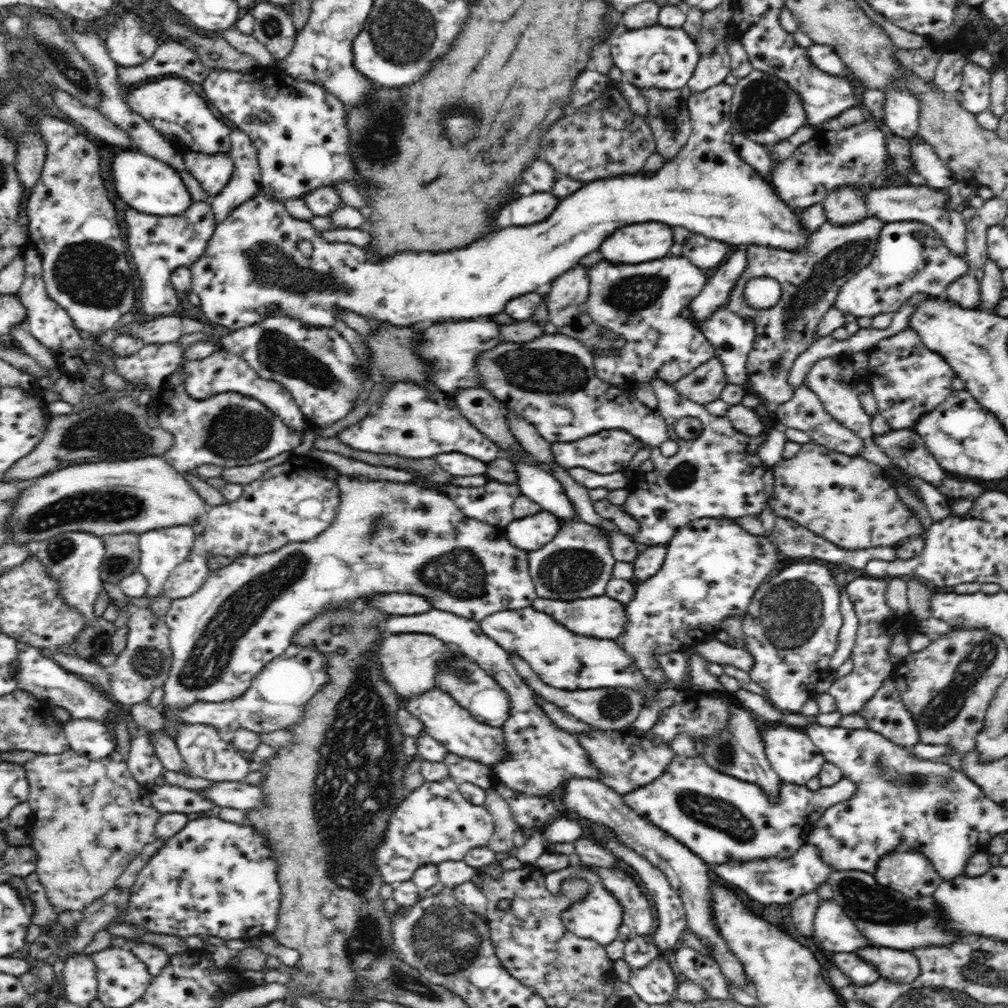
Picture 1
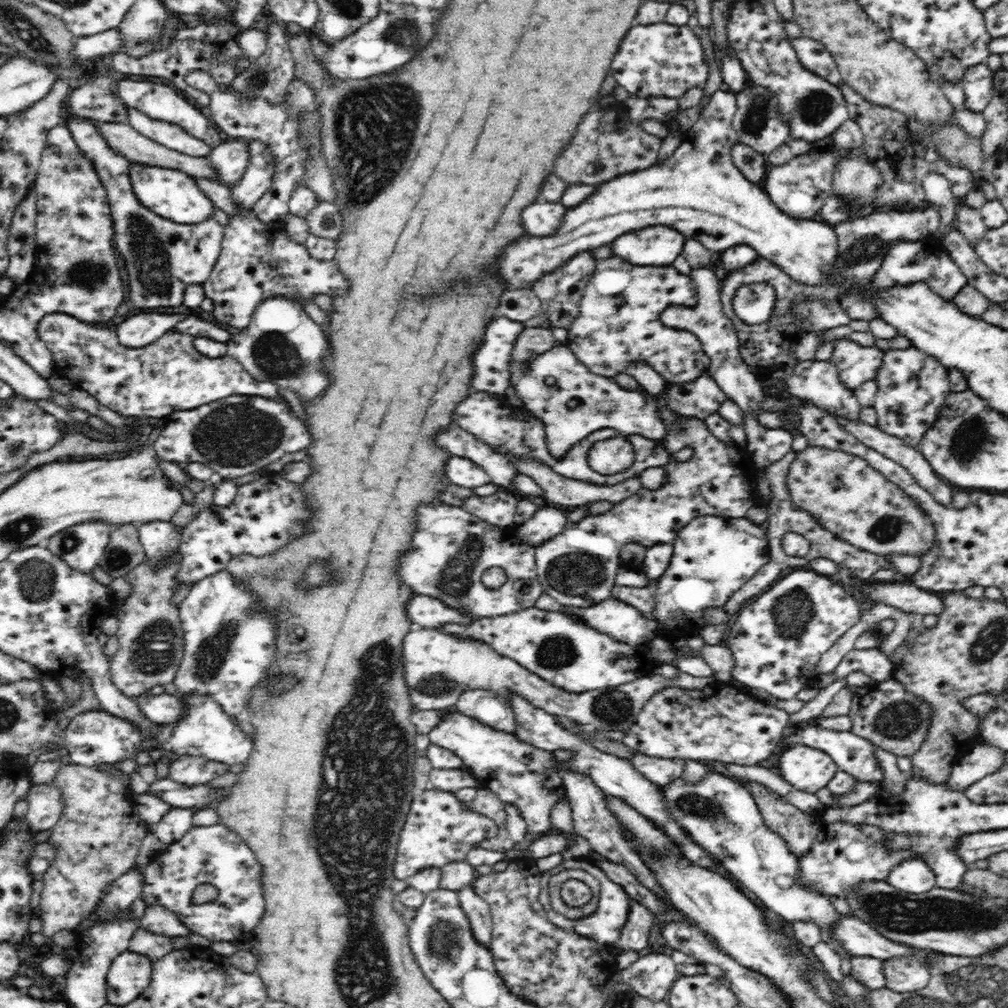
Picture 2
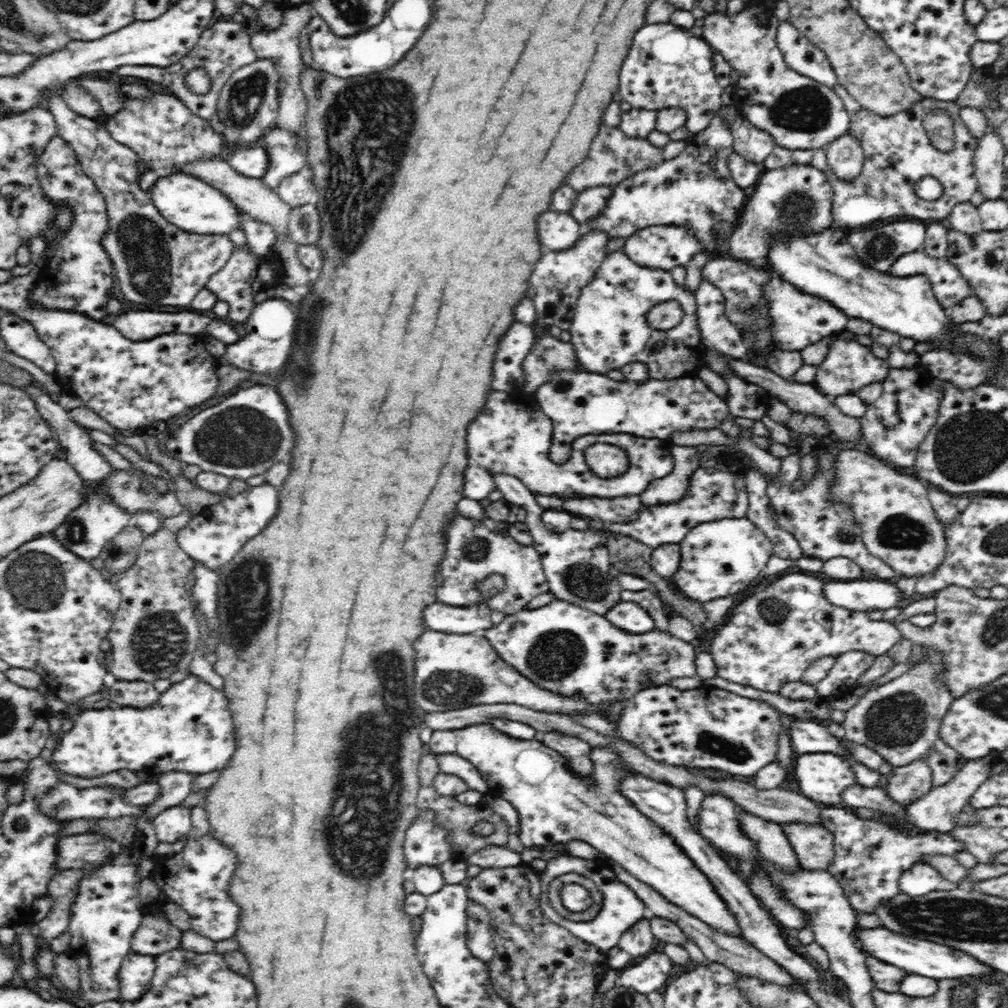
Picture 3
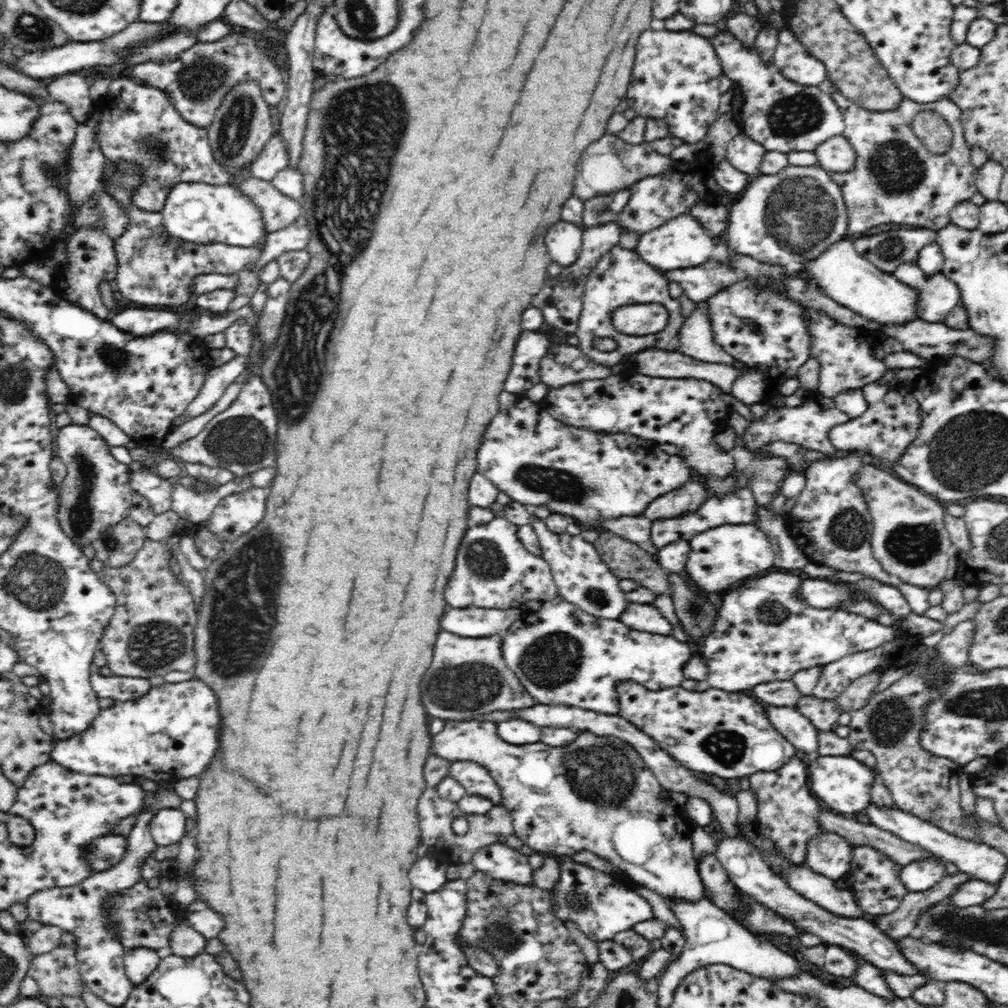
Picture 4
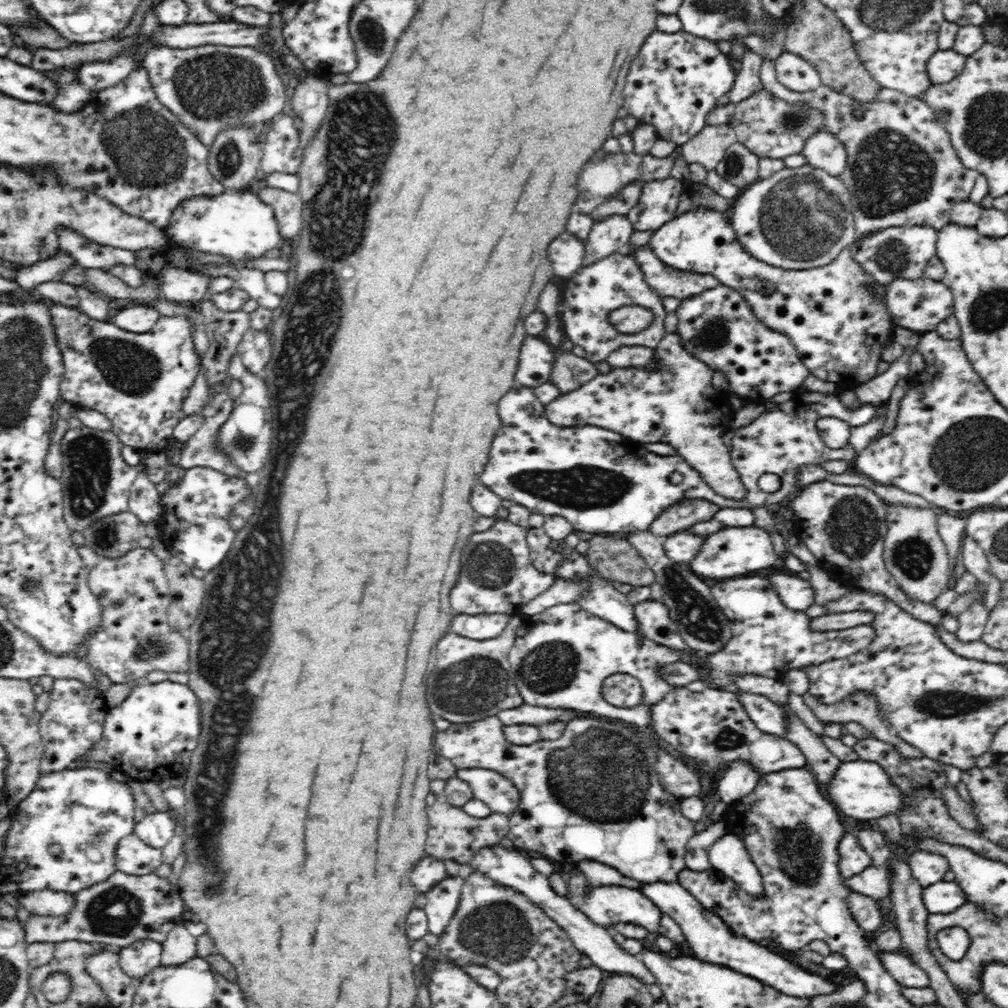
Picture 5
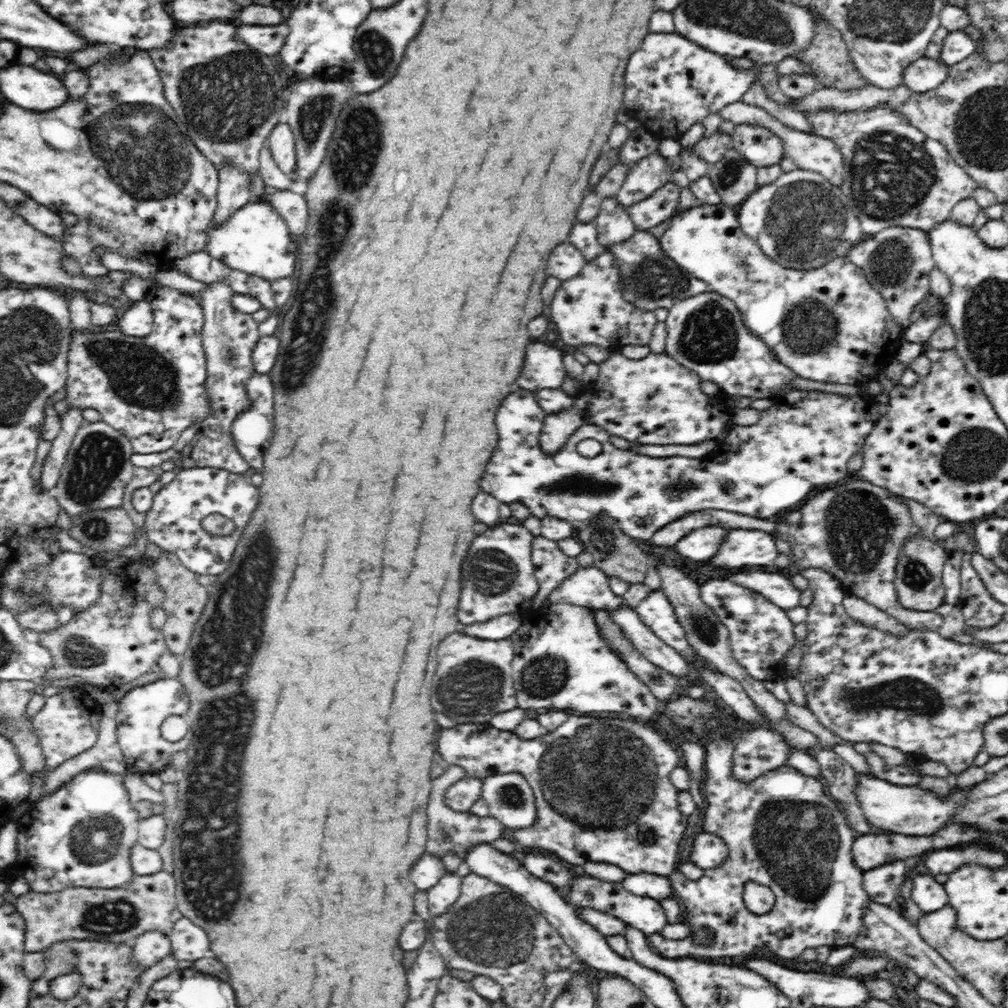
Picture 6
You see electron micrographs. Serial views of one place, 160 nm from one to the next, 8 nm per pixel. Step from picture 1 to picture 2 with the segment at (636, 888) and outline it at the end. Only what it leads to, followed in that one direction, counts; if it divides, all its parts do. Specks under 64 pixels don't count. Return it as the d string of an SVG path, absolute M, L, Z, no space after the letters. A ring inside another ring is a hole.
M632 899L630 914L616 947L622 951L642 951L648 946L650 930L654 926L654 916L643 906Z

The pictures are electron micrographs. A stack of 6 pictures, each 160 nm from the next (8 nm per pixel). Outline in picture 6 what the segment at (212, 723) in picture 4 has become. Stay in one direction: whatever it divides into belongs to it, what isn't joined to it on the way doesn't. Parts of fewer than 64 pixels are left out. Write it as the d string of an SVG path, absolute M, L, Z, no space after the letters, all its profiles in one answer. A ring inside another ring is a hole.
M166 677L152 683L136 687L126 693L124 698L117 702L117 739L122 749L128 772L130 773L159 773L174 752L187 750L192 740L192 731L176 742L170 742L160 736L160 724L168 716L184 717L188 712L190 700L180 678Z

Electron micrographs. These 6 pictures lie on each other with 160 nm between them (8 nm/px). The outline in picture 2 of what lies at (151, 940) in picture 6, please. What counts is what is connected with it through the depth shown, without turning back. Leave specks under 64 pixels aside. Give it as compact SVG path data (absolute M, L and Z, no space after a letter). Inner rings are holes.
M131 951L119 954L108 972L107 1002L125 1007L150 985L152 961Z

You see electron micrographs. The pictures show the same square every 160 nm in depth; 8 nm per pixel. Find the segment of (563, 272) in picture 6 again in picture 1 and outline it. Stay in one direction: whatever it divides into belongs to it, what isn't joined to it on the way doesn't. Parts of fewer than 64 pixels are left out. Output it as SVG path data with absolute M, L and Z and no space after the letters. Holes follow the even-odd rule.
M530 194L510 204L512 224L514 226L532 226L550 218L555 206L559 203L553 194Z

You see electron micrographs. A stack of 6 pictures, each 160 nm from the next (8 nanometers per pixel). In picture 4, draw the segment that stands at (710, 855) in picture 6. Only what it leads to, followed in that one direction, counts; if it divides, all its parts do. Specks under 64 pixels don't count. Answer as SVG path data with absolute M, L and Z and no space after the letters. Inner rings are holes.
M724 836L718 842L715 854L726 872L728 872L728 878L736 885L738 890L749 894L758 903L762 903L764 907L774 911L776 915L790 919L792 923L796 923L798 929L804 929L806 933L818 936L826 945L837 945L854 951L859 958L876 966L882 972L890 972L897 976L921 974L920 970L916 969L916 965L912 965L904 956L904 951L902 951L898 942L883 934L875 923L868 922L864 918L836 916L822 909L818 904L803 898L800 893L797 893L784 879L778 877L770 869L770 865L765 861L763 854L747 837Z

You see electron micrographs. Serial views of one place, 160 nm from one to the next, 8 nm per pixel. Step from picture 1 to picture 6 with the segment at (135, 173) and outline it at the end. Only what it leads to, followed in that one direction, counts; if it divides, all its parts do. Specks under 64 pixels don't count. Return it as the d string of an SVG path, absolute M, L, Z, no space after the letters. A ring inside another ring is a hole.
M265 199L253 204L246 203L217 229L209 229L207 252L231 269L256 275L268 282L287 279L296 270L298 242L292 240L290 229L277 210Z

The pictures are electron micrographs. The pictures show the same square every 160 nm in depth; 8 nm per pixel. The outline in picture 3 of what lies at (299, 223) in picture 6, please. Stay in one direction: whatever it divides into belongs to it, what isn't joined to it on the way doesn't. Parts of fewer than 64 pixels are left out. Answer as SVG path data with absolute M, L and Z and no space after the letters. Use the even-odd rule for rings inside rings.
M218 158L213 161L194 161L183 168L183 172L196 176L204 182L217 188L222 194L225 194L237 208L248 214L251 218L262 222L263 224L270 224L274 232L278 236L282 236L288 227L290 212L292 206L286 204L277 193L276 189L270 188L262 179L250 178L236 172L230 163L223 159Z

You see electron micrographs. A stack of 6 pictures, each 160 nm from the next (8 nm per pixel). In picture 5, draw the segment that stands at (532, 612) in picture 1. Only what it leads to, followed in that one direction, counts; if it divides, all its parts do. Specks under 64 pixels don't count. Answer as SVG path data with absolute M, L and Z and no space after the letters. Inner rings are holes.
M578 603L550 607L540 614L526 618L524 622L526 622L526 626L524 626L522 634L517 635L510 649L509 661L514 674L516 674L514 676L516 688L526 704L610 716L610 718L620 718L624 723L631 722L641 727L651 725L650 709L654 708L658 702L662 702L672 690L672 687L662 677L658 677L656 672L664 664L680 660L678 651L662 646L648 638L640 640L636 634L620 630L608 621L590 614ZM615 674L630 675L640 681L640 686L644 691L644 701L640 705L632 709L622 709L606 702L602 694L603 684L610 675Z

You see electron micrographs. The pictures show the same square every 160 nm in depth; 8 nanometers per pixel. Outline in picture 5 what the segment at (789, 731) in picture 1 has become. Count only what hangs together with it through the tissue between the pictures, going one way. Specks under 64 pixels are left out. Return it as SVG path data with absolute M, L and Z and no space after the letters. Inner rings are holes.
M855 759L843 762L836 771L832 782L825 793L832 803L845 816L852 816L862 821L878 820L888 815L896 815L913 807L915 802L909 798L891 781L888 773L872 761Z

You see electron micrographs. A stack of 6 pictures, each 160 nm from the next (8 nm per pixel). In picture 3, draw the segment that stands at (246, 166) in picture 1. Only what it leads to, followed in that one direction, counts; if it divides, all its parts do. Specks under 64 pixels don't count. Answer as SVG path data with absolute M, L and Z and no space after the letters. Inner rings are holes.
M277 125L263 137L265 151L269 154L269 167L261 179L276 189L282 178L300 172L306 166L304 138Z

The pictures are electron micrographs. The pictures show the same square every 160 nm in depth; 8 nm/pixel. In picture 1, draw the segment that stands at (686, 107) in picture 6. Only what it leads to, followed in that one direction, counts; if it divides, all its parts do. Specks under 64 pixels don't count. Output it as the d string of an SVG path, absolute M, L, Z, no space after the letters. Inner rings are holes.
M623 22L618 23L608 36L607 41L610 44L610 56L613 66L622 71L624 82L630 83L641 90L662 90L662 91L681 91L687 87L687 84L696 72L695 68L701 59L701 54L697 43L683 29L670 28L660 24L642 27L628 28ZM654 54L664 54L670 58L670 68L664 72L652 72L652 66L648 68L648 60Z

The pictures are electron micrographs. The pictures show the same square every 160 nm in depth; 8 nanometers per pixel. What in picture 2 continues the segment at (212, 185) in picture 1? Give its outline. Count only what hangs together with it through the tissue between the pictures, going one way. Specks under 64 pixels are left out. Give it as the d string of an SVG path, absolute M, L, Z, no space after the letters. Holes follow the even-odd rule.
M223 139L218 146L213 147L208 157L223 184L237 183L251 159L247 141L229 139Z

